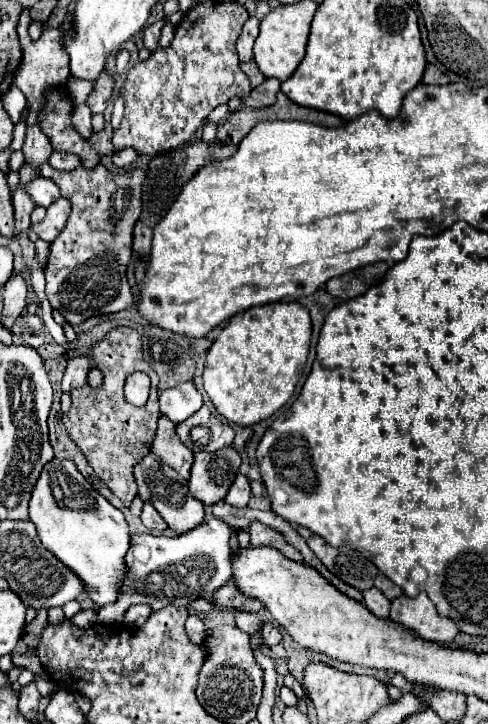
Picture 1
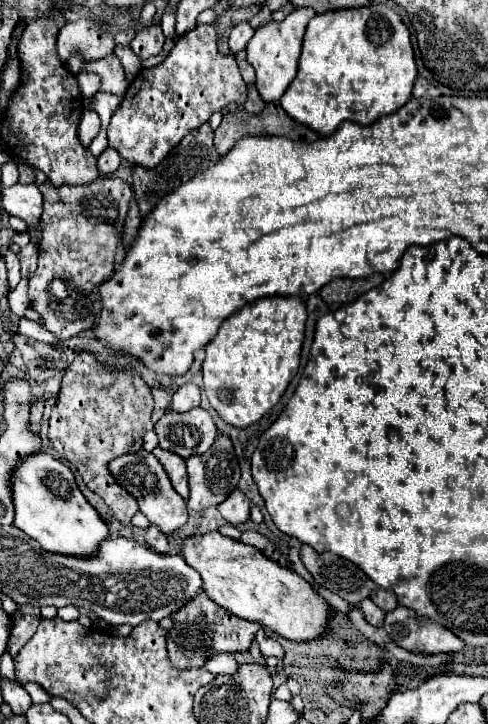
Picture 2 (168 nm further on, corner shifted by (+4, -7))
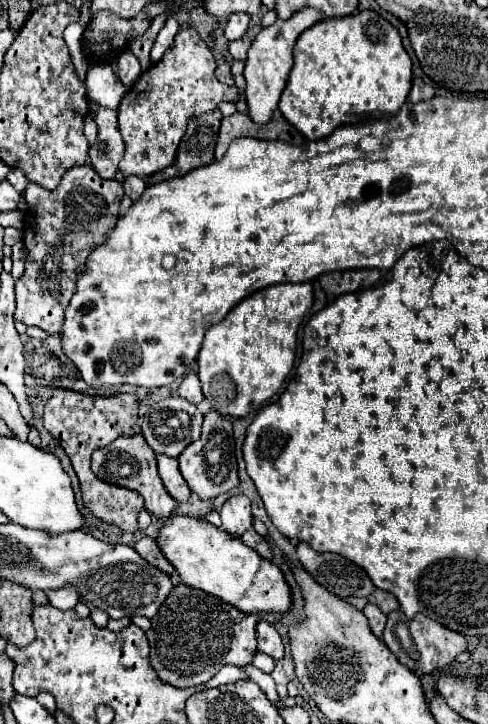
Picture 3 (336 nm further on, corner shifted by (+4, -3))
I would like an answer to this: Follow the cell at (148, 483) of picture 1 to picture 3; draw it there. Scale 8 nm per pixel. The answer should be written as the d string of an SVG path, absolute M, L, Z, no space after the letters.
M142 435L118 437L110 445L102 447L102 449L96 449L92 453L92 471L94 471L96 477L100 477L106 483L138 491L146 501L146 511L150 515L154 515L156 519L166 521L168 517L172 517L172 513L176 509L176 499L172 499L168 495L168 491L166 491L166 487L164 487L164 483L162 483L162 479L158 475L156 453L148 447L148 443L144 443Z

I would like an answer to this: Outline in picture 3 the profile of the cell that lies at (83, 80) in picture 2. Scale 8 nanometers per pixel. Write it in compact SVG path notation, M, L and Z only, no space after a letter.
M102 61L88 63L86 89L88 89L90 99L94 99L98 105L110 107L110 109L118 109L120 99L126 93L126 87L120 81L116 81L112 67Z

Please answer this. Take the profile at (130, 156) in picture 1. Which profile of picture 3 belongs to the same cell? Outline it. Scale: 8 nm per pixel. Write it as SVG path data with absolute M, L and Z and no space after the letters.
M102 107L100 111L94 113L94 119L98 123L98 139L94 145L90 145L88 157L90 165L102 179L114 179L118 163L124 157L124 143L118 131L116 115L118 113L114 109L102 109Z

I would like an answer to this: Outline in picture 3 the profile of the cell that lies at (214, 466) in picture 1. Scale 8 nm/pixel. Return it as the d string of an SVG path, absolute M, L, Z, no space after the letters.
M208 411L204 415L202 437L190 443L182 451L178 461L180 461L180 473L184 475L188 487L200 499L216 499L218 495L234 489L238 485L238 465L236 465L236 455L234 455L234 437L232 437L230 421L216 411Z

